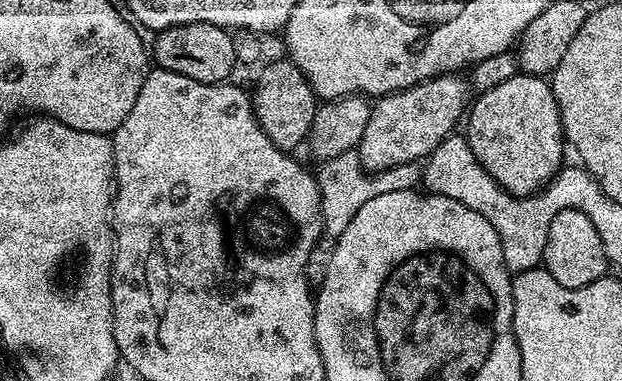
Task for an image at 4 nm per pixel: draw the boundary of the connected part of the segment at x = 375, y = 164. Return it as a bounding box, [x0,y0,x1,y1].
[356,74,468,174]

